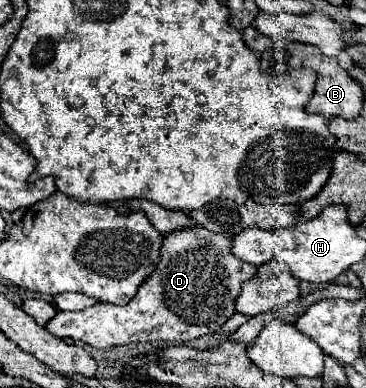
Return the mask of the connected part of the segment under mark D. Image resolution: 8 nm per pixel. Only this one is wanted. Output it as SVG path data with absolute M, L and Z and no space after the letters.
M201 225L167 233L161 251L163 255L157 269L127 305L101 303L101 315L95 315L95 305L79 313L59 311L45 329L55 337L79 339L97 349L151 341L189 343L197 337L215 333L235 315L235 299L241 293L243 281L257 273L255 265L231 253L231 237L211 233Z

